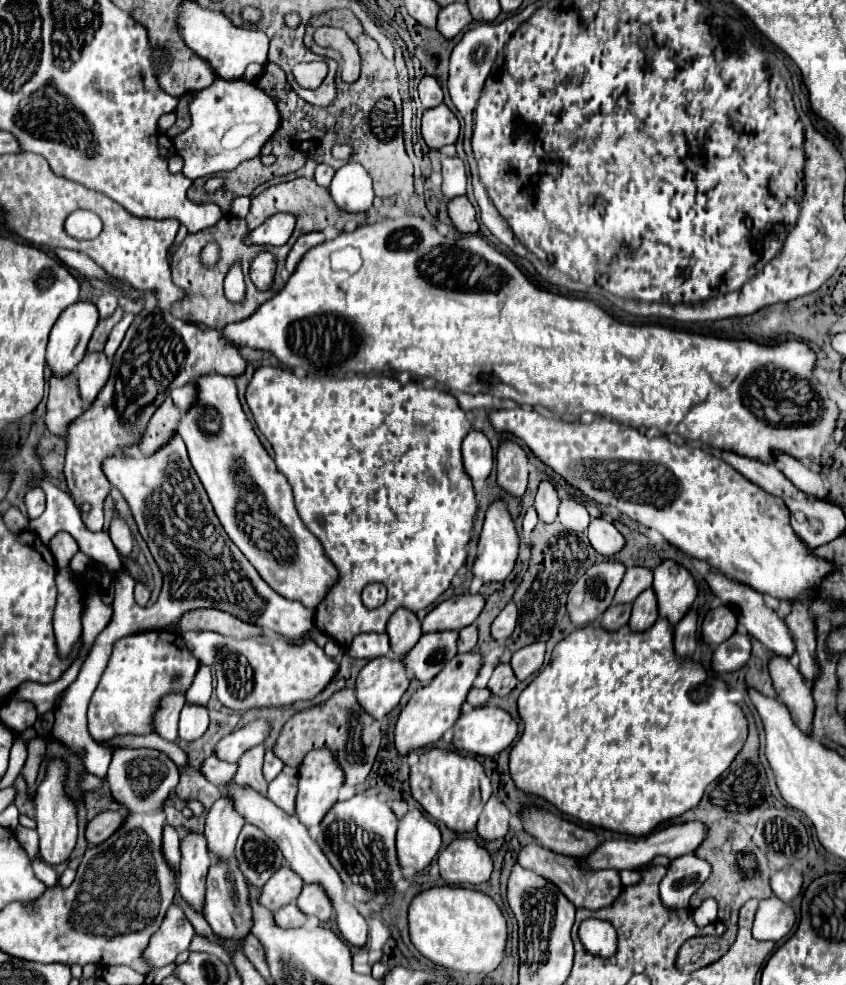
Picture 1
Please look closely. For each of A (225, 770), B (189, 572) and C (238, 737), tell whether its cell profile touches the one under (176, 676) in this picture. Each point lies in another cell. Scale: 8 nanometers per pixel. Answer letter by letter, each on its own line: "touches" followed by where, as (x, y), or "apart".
A: apart
B: touches (111, 651)
C: apart

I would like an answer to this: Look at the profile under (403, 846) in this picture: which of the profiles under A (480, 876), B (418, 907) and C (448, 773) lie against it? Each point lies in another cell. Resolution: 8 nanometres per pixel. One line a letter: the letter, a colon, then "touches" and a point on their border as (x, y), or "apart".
A: touches (439, 851)
B: apart
C: touches (426, 813)

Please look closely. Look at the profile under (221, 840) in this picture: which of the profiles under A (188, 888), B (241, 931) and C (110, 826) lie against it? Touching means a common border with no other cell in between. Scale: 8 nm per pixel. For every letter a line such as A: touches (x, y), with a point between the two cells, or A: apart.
A: touches (207, 848)
B: touches (224, 858)
C: apart

